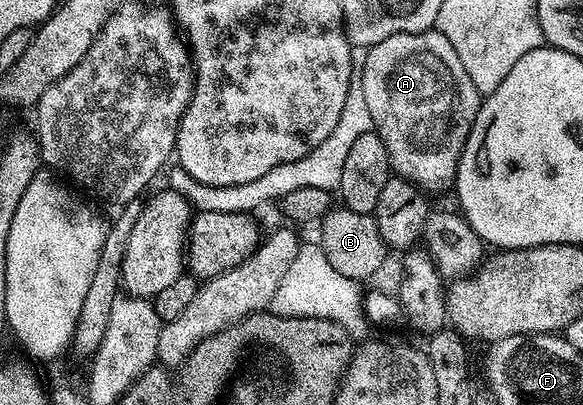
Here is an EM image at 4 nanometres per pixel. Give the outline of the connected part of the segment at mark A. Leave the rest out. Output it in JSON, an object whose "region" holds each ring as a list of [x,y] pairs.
{"region":[[[435,28],[424,33],[399,33],[382,39],[382,43],[369,45],[365,67],[358,72],[367,110],[373,120],[374,132],[386,143],[393,174],[406,181],[413,181],[426,191],[451,186],[456,179],[456,168],[464,150],[470,127],[480,110],[482,94],[470,83],[458,51],[450,39]]]}

